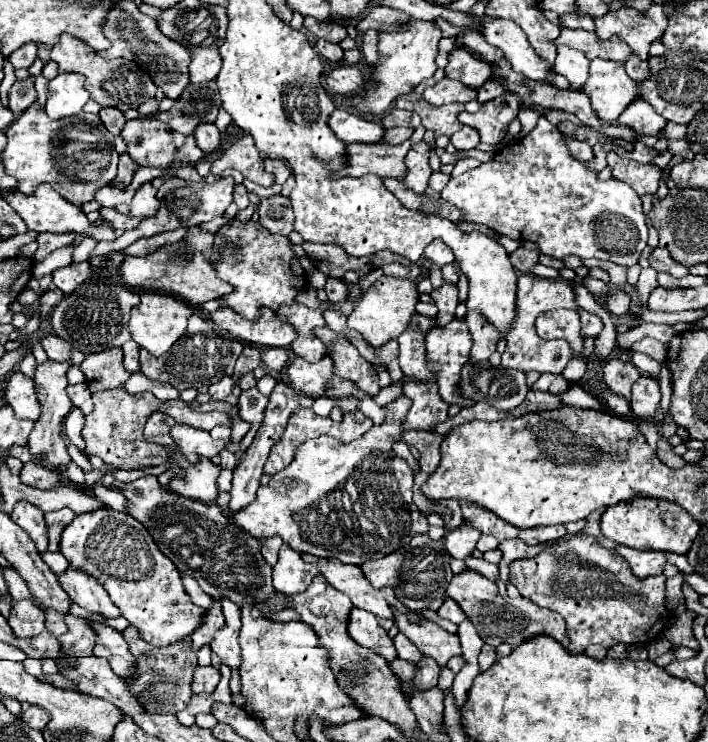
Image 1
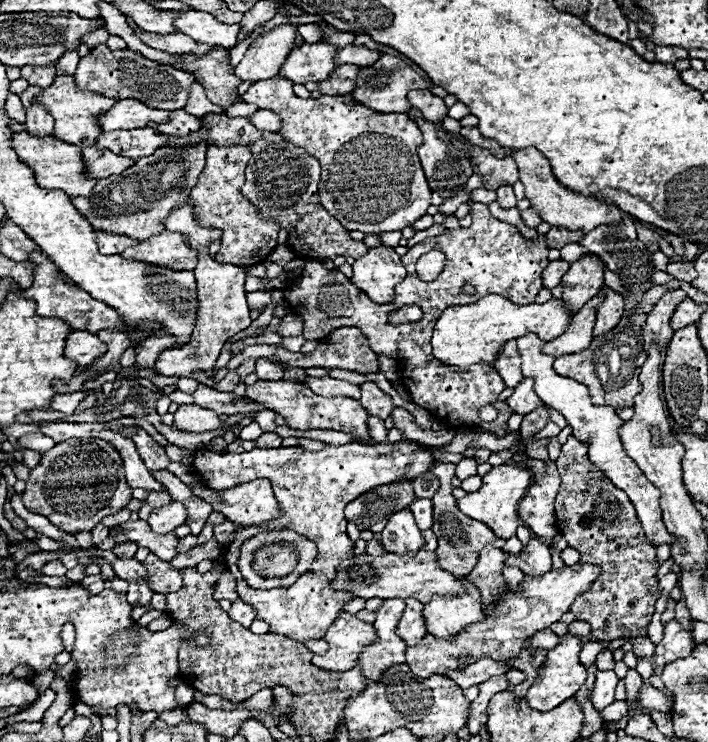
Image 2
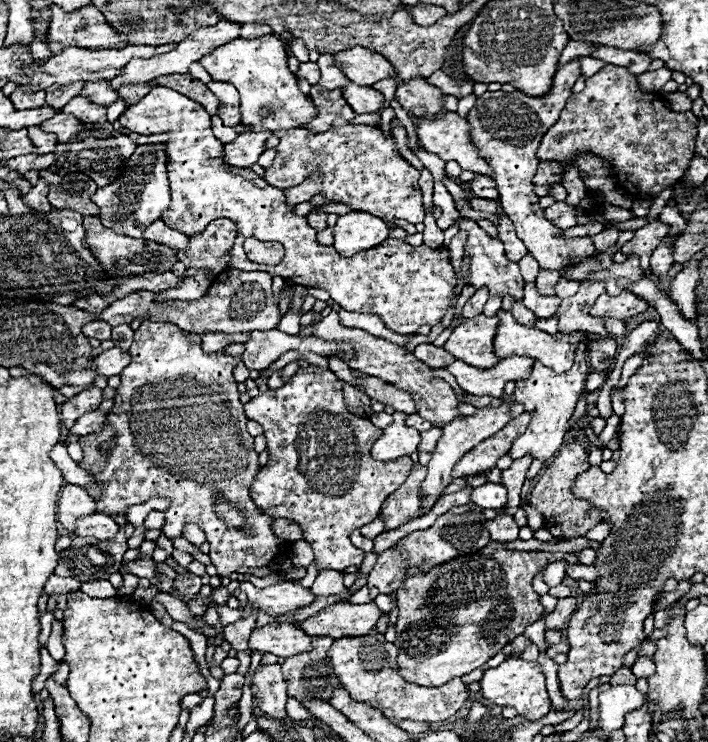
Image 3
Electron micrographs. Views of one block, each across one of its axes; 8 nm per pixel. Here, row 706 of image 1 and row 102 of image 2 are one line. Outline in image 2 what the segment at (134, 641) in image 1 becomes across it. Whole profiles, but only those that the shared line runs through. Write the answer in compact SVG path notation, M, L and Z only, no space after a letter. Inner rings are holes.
M106 44L94 46L80 60L74 78L78 82L78 88L100 92L100 94L106 94L106 96L116 98L116 100L136 98L140 102L146 102L146 106L158 108L158 110L180 110L180 108L184 108L188 86L194 82L194 76L190 72L182 72L182 70L176 70L172 66L152 62L138 52L132 52L132 50L112 52L112 50L106 48Z

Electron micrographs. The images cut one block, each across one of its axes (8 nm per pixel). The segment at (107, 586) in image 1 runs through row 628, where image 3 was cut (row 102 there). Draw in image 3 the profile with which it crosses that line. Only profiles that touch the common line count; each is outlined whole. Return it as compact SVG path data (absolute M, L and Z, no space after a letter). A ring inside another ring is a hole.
M158 86L154 88L144 100L140 100L138 104L126 108L120 116L120 124L132 132L138 132L142 136L150 136L150 134L158 134L164 132L170 136L170 140L166 142L166 154L168 154L168 180L170 180L170 196L172 202L168 206L168 210L162 214L162 220L170 226L176 228L180 232L184 232L186 236L198 234L204 230L206 224L210 224L216 218L232 218L232 222L238 226L238 240L230 252L230 266L238 268L238 270L266 270L272 276L280 276L286 278L288 282L294 284L302 284L306 288L322 288L330 294L330 298L344 310L350 312L362 312L362 314L376 314L382 318L382 322L398 332L398 334L414 334L416 328L428 324L428 326L436 326L444 316L446 310L452 304L452 298L456 296L454 288L456 288L456 272L454 266L450 262L450 252L448 248L428 248L428 246L410 246L404 240L396 240L396 238L388 238L386 242L382 242L380 246L366 250L362 254L356 254L352 258L340 258L338 252L332 246L322 246L316 240L316 230L308 226L306 216L298 216L294 214L294 206L286 204L286 196L284 190L270 186L264 178L256 176L250 168L232 168L228 164L222 162L222 142L214 138L212 128L210 128L210 114L194 100ZM246 238L258 238L258 240L276 240L284 244L286 256L280 264L276 266L262 266L262 264L254 264L246 258L244 250L242 250L242 242Z

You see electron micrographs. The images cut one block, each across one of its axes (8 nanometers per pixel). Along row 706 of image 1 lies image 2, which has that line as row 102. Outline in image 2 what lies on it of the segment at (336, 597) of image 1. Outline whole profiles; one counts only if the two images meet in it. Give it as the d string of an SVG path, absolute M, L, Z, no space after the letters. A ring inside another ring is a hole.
M384 54L374 66L366 66L366 68L360 68L360 74L358 74L358 80L356 80L356 88L352 92L352 98L372 110L378 110L378 112L384 112L384 114L404 114L408 112L412 106L410 102L406 100L408 92L410 90L418 90L418 88L434 88L432 82L424 80L420 74L416 74L406 62L402 62L400 58L396 56L390 56L390 54Z

